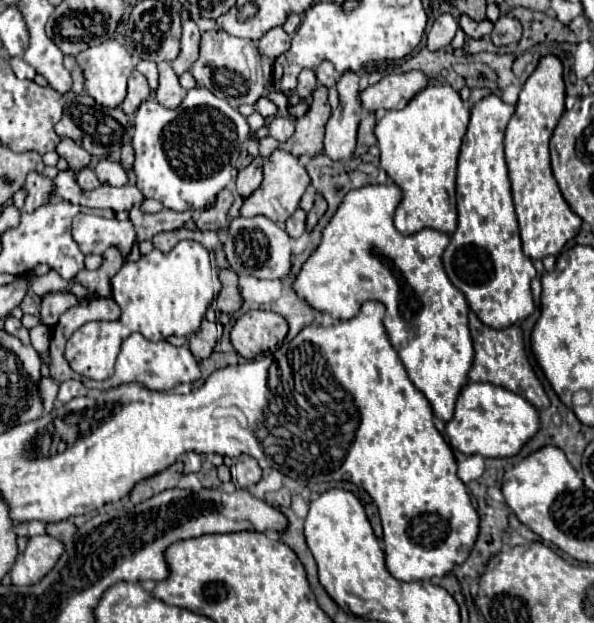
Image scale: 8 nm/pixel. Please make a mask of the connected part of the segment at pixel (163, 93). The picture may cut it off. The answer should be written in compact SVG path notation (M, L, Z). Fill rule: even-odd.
M158 63L158 71L160 71L160 83L156 89L156 99L162 107L174 109L178 107L178 103L182 103L182 99L186 97L186 91L180 87L178 77L170 67L170 63Z

